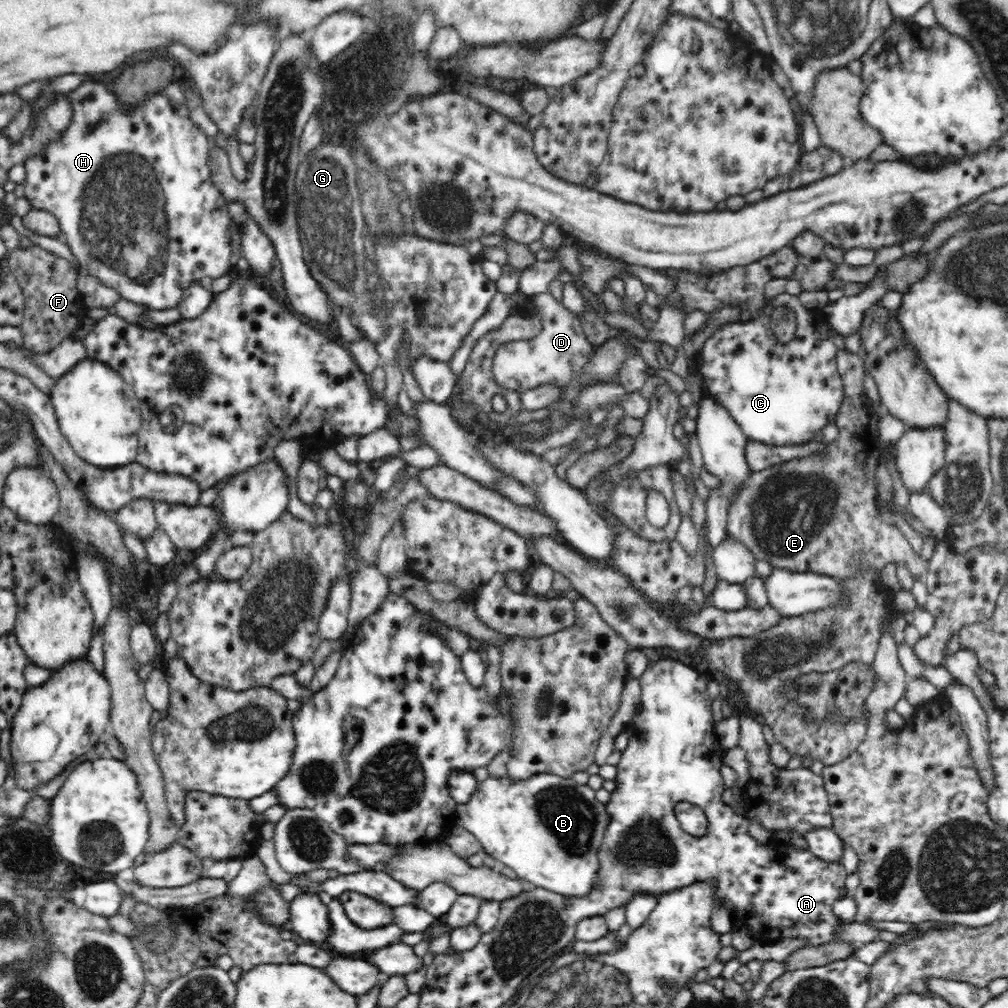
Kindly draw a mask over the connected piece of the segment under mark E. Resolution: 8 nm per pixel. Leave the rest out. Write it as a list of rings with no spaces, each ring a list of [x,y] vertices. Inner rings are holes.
[[[847,348],[840,349],[837,352],[837,369],[846,392],[846,400],[843,400],[836,415],[840,436],[836,438],[836,442],[826,444],[827,451],[824,456],[808,456],[775,464],[760,472],[754,471],[731,500],[726,526],[727,537],[724,540],[736,540],[739,544],[744,544],[754,558],[769,562],[774,569],[846,579],[852,576],[852,573],[864,572],[863,564],[882,569],[888,562],[895,562],[908,567],[915,581],[922,580],[928,562],[912,550],[908,540],[896,526],[892,527],[878,518],[874,472],[882,458],[868,456],[868,452],[876,450],[878,446],[876,424],[882,412],[864,396],[863,360],[858,353],[852,353]]]

